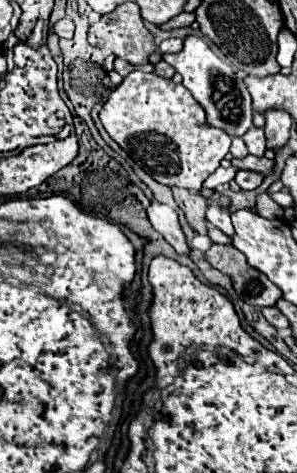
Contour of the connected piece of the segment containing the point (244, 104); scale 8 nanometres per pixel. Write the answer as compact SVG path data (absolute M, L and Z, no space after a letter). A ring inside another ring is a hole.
M195 35L183 37L183 49L173 55L163 55L163 61L167 61L181 77L183 77L183 87L191 91L191 95L201 103L201 107L207 113L207 119L213 127L219 127L227 131L229 135L243 135L251 125L253 117L253 107L251 107L251 95L245 87L245 83L235 75L233 67L221 61L209 45Z

